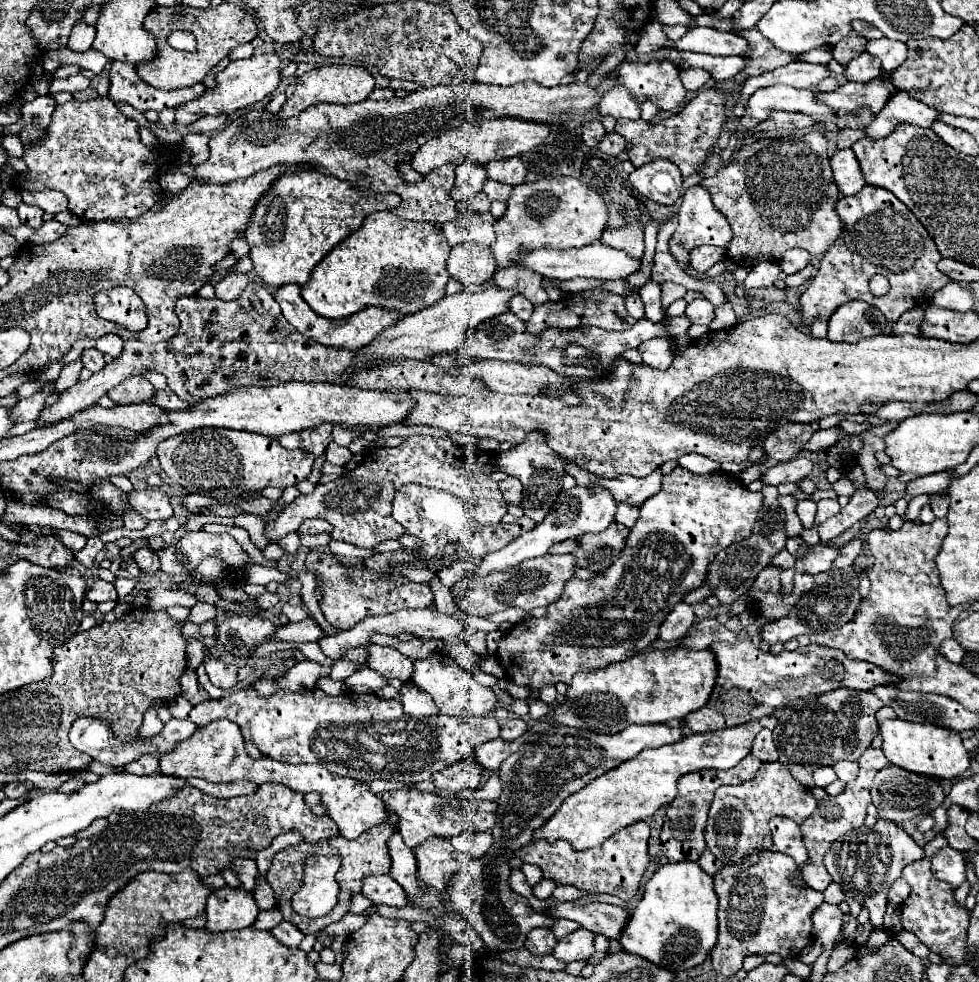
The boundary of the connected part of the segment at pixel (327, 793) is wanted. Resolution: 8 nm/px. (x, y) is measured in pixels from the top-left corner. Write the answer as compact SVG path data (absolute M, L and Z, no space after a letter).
M217 719L211 721L205 727L199 727L189 739L181 741L173 751L165 753L159 759L161 773L165 775L175 775L175 777L201 777L205 781L237 781L237 779L247 779L253 783L283 783L289 789L297 793L319 793L321 795L321 805L327 809L327 817L333 819L333 823L339 827L339 835L345 839L355 839L359 837L365 829L371 829L377 823L383 823L387 819L385 803L381 801L379 795L371 793L365 783L351 779L351 777L339 777L323 769L321 765L291 765L291 763L281 763L271 757L261 757L253 759L247 755L245 745L243 745L243 735L237 723L229 719Z

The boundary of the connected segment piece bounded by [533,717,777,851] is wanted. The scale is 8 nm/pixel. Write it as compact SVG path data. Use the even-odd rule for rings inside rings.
M763 717L761 721L749 721L733 729L721 729L717 733L689 735L681 743L669 743L657 749L645 749L631 761L603 773L589 781L583 789L569 795L563 805L547 819L547 823L533 831L533 841L557 841L565 839L573 849L591 849L603 845L615 831L651 817L659 807L669 805L677 795L677 779L685 773L701 769L731 769L745 755L751 753L753 737L763 727L773 730L777 725L775 717Z

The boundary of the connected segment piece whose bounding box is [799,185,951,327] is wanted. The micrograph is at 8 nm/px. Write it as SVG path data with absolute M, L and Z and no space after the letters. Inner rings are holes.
M865 185L857 195L841 197L837 213L843 221L843 233L825 251L817 275L801 293L799 315L805 327L813 325L817 319L827 321L837 307L853 299L867 301L881 309L889 321L897 321L905 311L931 303L933 293L951 283L951 277L937 269L941 253L925 227L887 189ZM875 273L881 273L891 283L885 297L869 297L867 283Z

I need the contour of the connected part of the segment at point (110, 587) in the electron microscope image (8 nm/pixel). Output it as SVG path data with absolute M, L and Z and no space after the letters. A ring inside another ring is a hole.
M97 579L93 583L93 587L87 591L85 595L89 601L95 601L95 603L101 603L101 601L117 601L117 591L115 591L115 585L113 583L107 583L103 579Z

